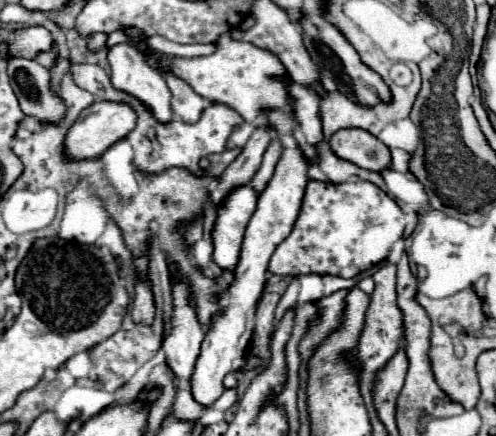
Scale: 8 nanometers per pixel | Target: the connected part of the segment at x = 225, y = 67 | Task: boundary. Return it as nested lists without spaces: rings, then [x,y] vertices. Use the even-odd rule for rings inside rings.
[[[224,34],[218,38],[218,48],[210,56],[202,58],[172,58],[166,54],[146,54],[146,60],[156,70],[170,68],[176,76],[186,80],[200,96],[222,102],[234,108],[246,122],[256,122],[262,116],[262,110],[266,108],[280,108],[290,106],[294,98],[290,96],[290,76],[286,74],[286,68],[270,50],[262,50],[248,42],[236,42],[230,38],[230,34]]]

